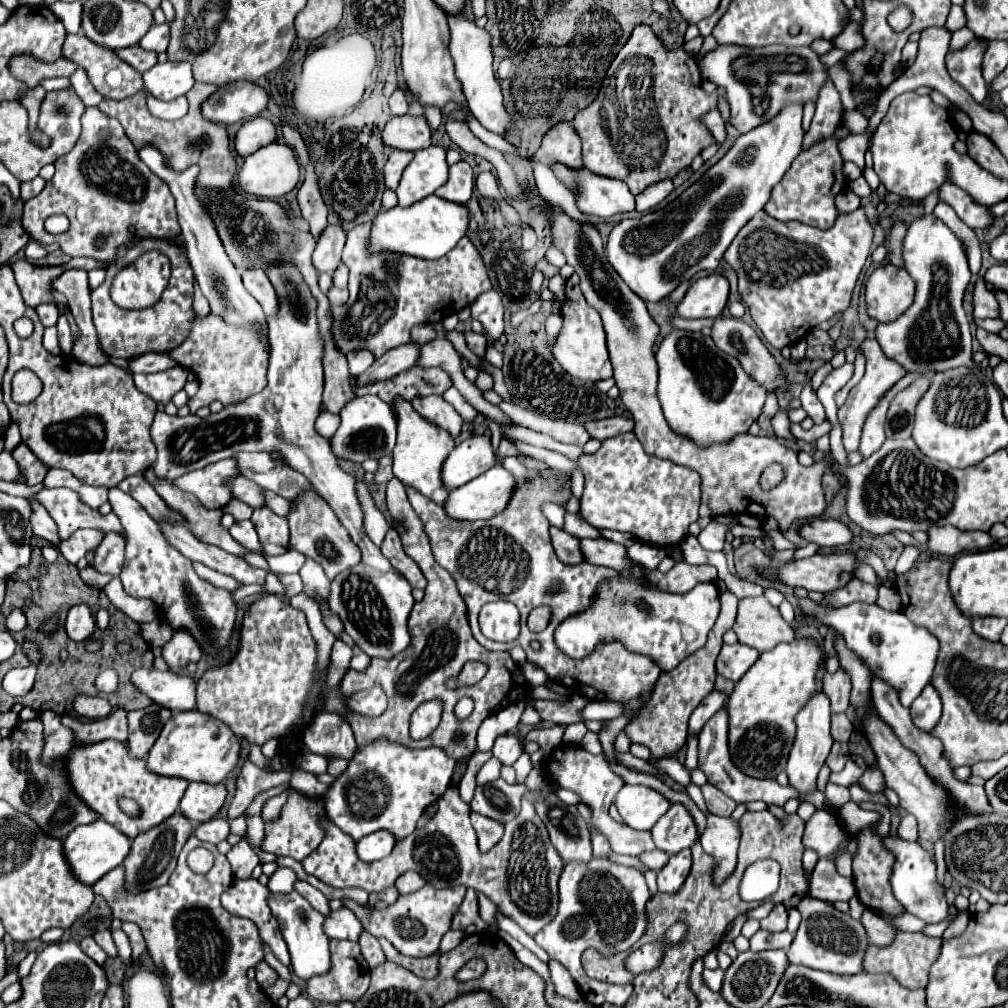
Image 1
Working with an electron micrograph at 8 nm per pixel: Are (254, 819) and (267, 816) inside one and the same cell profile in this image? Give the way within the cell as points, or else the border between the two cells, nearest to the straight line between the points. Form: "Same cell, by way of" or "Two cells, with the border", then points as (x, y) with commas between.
Two cells, with the border (265, 823), (261, 817), (262, 806), (266, 803), (267, 799), (277, 796), (278, 794), (281, 794), (287, 787)

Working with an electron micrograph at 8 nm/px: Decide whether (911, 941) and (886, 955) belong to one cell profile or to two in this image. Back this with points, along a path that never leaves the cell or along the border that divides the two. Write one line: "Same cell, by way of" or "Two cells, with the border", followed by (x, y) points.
Same cell, by way of (898, 945)

